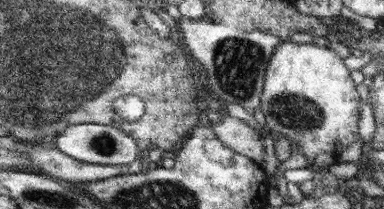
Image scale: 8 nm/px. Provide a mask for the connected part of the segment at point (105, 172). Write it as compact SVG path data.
M38 146L34 152L25 152L23 154L41 168L45 174L69 181L71 184L107 180L119 176L123 170L129 168L128 165L113 166L86 163L61 152L57 148L53 150L41 148L39 150Z

